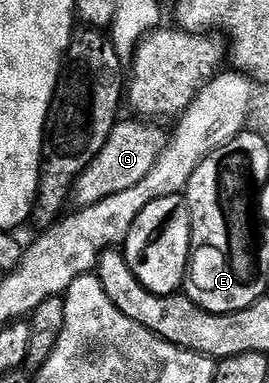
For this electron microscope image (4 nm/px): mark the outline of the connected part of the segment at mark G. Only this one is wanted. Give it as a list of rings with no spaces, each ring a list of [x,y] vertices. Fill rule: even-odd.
[[[141,118],[133,120],[122,119],[111,130],[103,150],[95,158],[87,170],[77,179],[73,187],[72,199],[82,208],[87,208],[97,202],[103,202],[103,198],[111,198],[111,194],[120,194],[122,190],[131,190],[138,182],[143,182],[147,174],[151,174],[153,167],[157,165],[162,152],[167,147],[167,132],[156,128],[156,123],[146,122]]]

